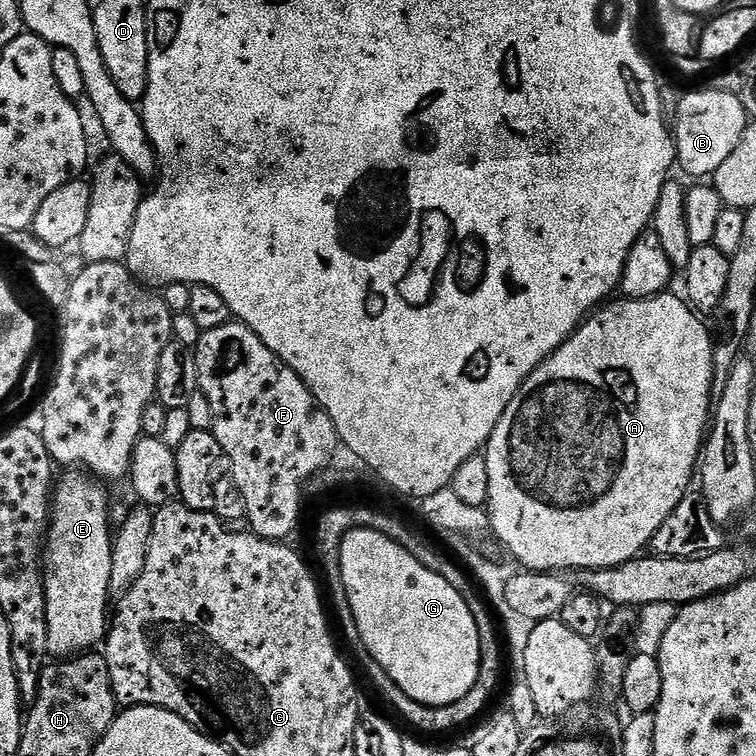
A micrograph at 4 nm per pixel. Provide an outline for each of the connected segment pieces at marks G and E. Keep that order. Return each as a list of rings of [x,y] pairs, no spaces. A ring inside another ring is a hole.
[[[353,528],[347,532],[340,547],[340,565],[348,605],[358,626],[359,643],[394,678],[402,694],[414,698],[414,702],[437,708],[450,706],[474,690],[480,673],[478,622],[462,594],[446,578],[422,566],[414,554],[373,528]]]
[[[71,469],[68,471],[61,479],[60,477],[57,479],[57,482],[55,483],[54,489],[53,489],[53,502],[52,502],[52,514],[51,517],[49,519],[49,526],[48,526],[48,534],[46,537],[46,541],[45,541],[45,552],[44,552],[44,558],[42,561],[42,566],[44,569],[44,589],[46,590],[46,620],[47,620],[47,650],[49,652],[49,655],[53,658],[53,659],[72,659],[74,656],[77,655],[83,655],[85,652],[91,651],[93,648],[91,648],[92,646],[96,645],[97,646],[105,639],[105,636],[107,635],[107,629],[108,629],[108,615],[110,612],[110,604],[109,604],[109,608],[108,608],[108,596],[110,597],[110,591],[111,588],[109,586],[110,584],[110,569],[111,569],[111,563],[113,561],[113,552],[112,552],[112,542],[114,539],[113,533],[112,533],[112,529],[110,530],[110,514],[109,514],[109,510],[110,510],[110,498],[108,496],[108,492],[105,488],[107,488],[105,486],[105,483],[98,479],[97,477],[93,476],[91,473],[88,473],[87,471],[84,470],[79,470],[79,469]]]

